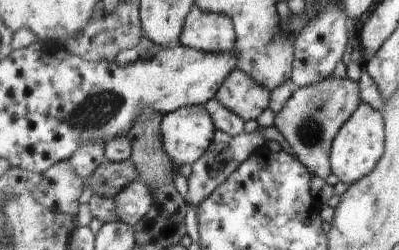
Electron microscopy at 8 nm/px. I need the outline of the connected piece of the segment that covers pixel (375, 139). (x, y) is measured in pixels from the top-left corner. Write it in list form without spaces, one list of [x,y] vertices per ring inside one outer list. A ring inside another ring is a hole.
[[[362,103],[353,115],[341,126],[335,135],[329,153],[331,173],[338,177],[339,182],[353,185],[368,173],[373,171],[377,161],[383,155],[383,117],[379,111],[371,109],[367,103]]]

